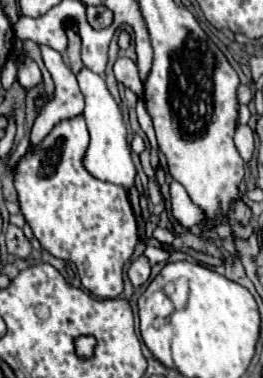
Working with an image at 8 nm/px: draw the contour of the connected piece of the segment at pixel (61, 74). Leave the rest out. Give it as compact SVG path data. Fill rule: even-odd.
M39 44L39 48L43 54L43 62L55 82L55 98L49 104L45 104L39 116L35 118L35 124L29 134L29 140L31 140L29 150L39 146L41 140L53 130L55 124L59 124L61 120L79 116L83 112L83 94L77 86L75 74L65 66L57 50L43 44Z

